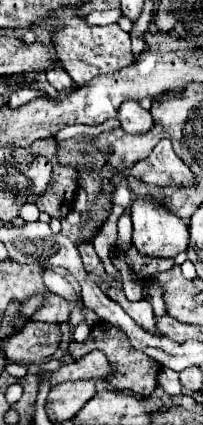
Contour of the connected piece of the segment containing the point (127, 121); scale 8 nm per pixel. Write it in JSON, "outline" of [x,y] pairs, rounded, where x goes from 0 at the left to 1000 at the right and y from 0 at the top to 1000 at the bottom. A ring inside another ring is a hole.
{"outline":[[[611,238],[581,256],[591,299],[631,313],[719,313],[749,299],[749,271],[739,261],[700,256],[680,238]]]}

